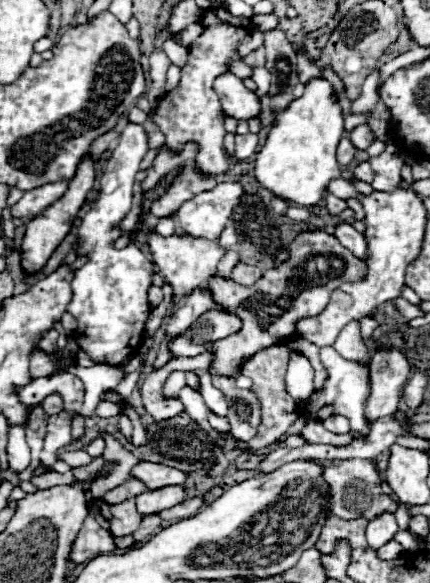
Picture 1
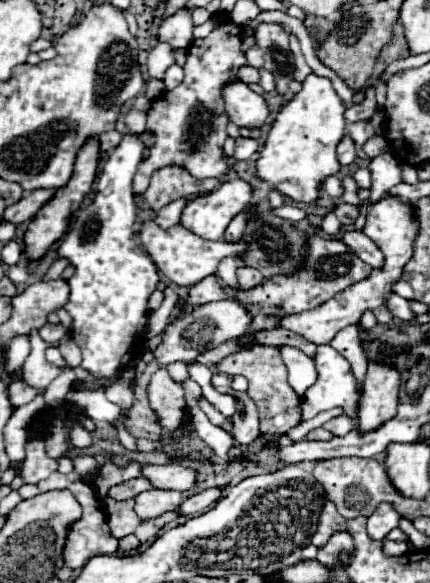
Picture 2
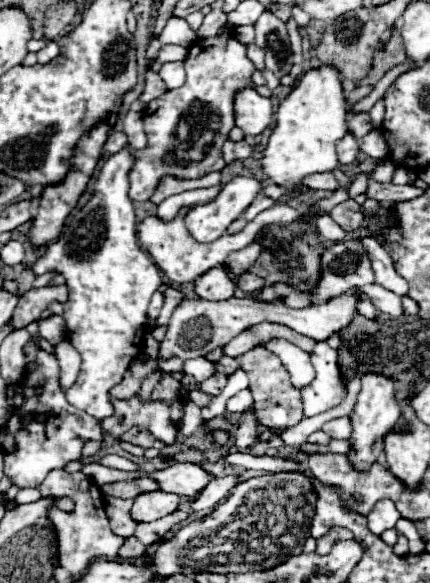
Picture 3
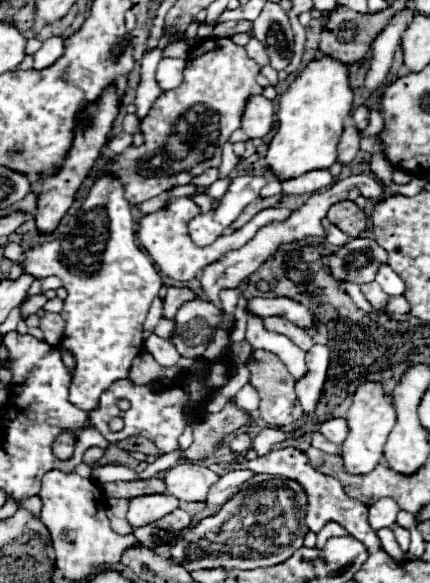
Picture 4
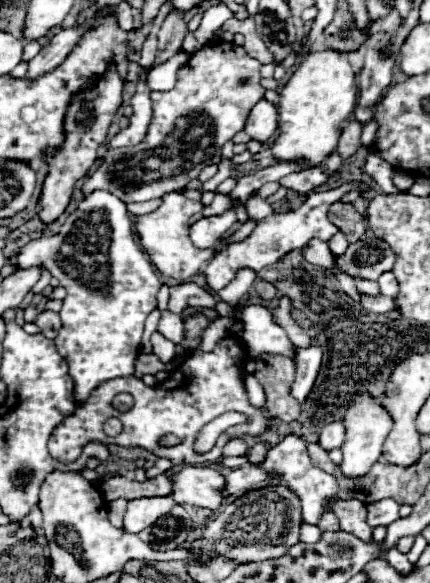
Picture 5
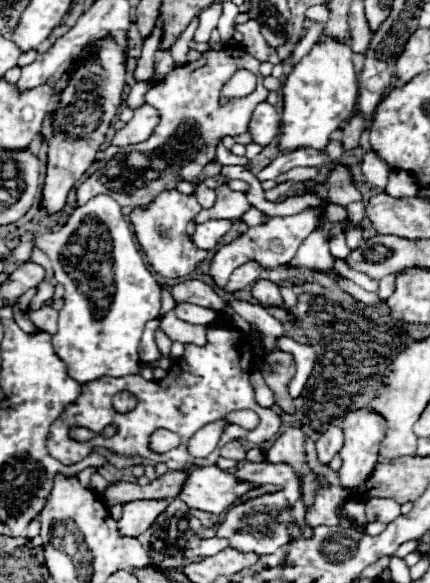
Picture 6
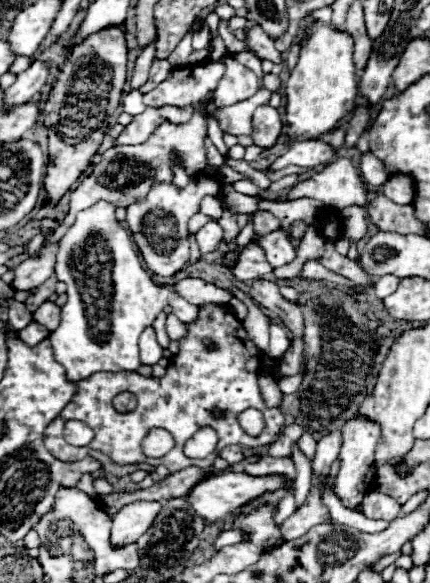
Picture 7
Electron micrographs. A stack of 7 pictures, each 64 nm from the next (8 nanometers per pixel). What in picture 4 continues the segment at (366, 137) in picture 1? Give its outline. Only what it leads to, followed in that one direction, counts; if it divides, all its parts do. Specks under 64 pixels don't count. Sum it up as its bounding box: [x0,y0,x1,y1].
[352,104,370,132]

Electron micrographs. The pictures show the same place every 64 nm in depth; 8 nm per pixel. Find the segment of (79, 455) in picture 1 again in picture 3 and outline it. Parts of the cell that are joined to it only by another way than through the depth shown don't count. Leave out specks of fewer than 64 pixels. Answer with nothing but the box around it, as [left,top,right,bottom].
[82,464,140,486]

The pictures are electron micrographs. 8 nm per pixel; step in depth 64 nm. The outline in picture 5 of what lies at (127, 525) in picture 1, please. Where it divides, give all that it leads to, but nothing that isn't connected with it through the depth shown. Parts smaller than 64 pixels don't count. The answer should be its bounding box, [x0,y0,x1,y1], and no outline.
[108,500,126,530]

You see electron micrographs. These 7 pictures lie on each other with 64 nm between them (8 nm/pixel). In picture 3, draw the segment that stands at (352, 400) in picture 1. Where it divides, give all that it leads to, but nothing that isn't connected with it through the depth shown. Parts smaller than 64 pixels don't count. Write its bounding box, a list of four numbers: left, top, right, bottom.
[300,342,346,418]

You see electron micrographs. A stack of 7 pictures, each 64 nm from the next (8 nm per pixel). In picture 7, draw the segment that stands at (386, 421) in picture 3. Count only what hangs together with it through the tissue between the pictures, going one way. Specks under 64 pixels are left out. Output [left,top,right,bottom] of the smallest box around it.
[334,418,380,510]

